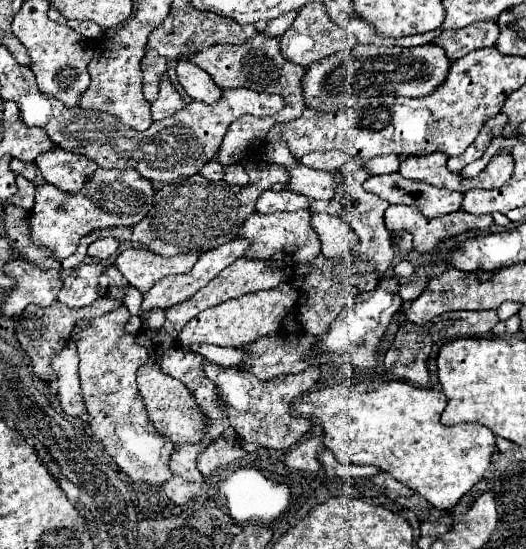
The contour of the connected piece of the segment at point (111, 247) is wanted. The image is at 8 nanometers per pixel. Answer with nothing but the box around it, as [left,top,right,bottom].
[87,237,119,261]

